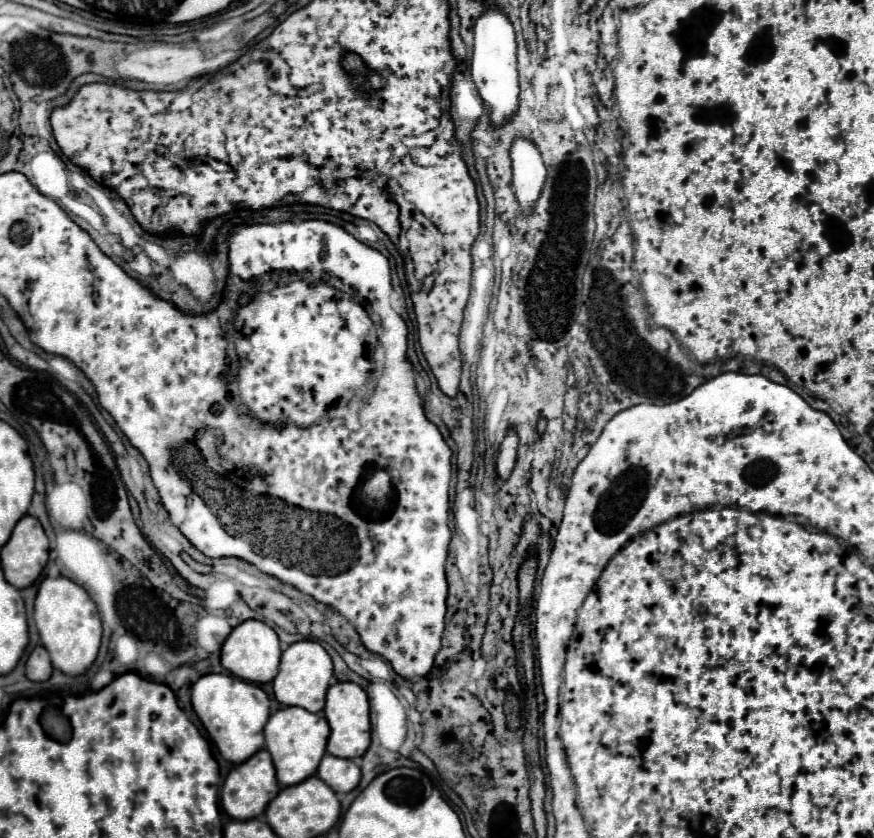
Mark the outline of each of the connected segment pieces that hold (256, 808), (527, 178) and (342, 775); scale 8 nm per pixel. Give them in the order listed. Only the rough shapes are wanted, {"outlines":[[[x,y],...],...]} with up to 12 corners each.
{"outlines":[[[259,750],[227,774],[221,806],[257,818],[277,796],[271,754]],[[527,138],[511,146],[513,190],[523,212],[541,194],[545,166]],[[325,754],[317,776],[335,792],[361,780],[353,760]]]}

